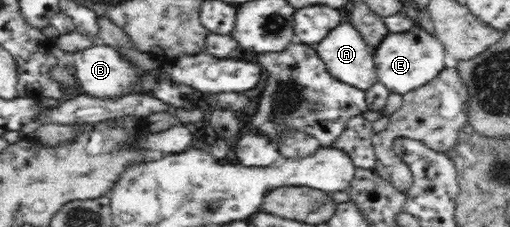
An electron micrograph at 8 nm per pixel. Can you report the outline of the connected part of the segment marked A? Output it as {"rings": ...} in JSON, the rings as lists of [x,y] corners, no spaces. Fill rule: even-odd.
{"rings":[[[339,23],[334,26],[319,44],[313,45],[313,48],[319,55],[319,59],[325,63],[329,74],[333,75],[338,81],[365,91],[378,81],[375,63],[373,63],[375,47],[369,46],[352,24]]]}

